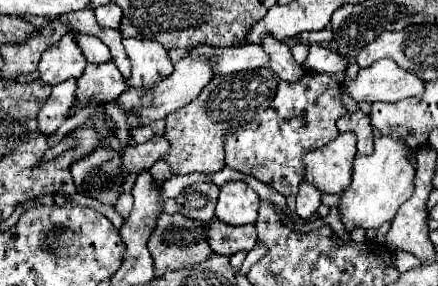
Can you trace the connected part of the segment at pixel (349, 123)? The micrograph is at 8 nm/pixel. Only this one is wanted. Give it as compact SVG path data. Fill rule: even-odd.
M362 110L356 112L346 112L338 122L336 122L340 132L354 132L358 136L358 154L372 154L372 144L374 144L374 134L370 126L370 116L364 114Z

